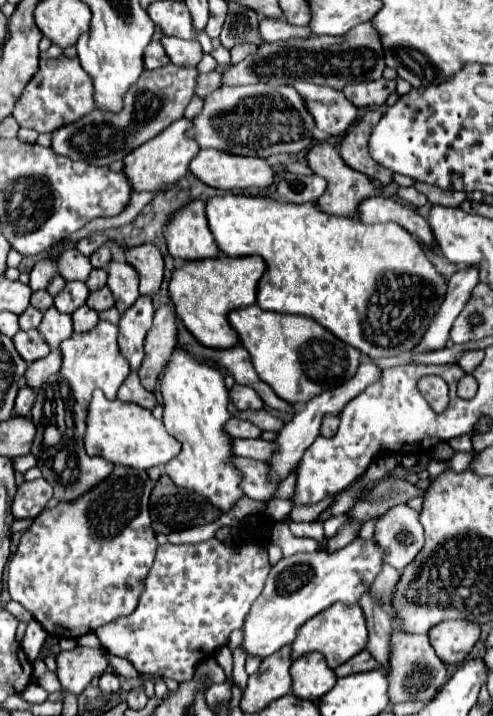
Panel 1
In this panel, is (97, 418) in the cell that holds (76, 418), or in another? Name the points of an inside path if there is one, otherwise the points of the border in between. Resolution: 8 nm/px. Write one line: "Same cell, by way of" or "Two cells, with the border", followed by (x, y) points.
Two cells, with the border (115, 466), (105, 458), (93, 457), (86, 452), (84, 434), (86, 433), (88, 406), (90, 405), (94, 390), (102, 390), (108, 400), (116, 399)

